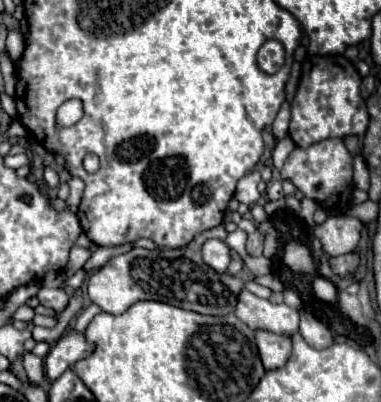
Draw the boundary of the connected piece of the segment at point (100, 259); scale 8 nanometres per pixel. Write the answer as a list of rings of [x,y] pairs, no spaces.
[[[122,244],[122,246],[110,246],[110,248],[96,248],[83,268],[87,273],[94,272],[94,270],[98,270],[100,266],[104,266],[112,256],[124,254],[124,252],[128,252],[130,248],[132,248],[132,246],[126,246],[126,244]]]

